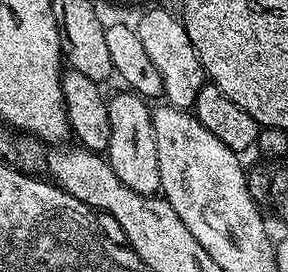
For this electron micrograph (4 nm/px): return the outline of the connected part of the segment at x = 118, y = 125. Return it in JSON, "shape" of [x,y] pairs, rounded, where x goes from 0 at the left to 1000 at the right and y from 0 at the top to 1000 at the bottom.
{"shape":[[[420,331],[410,353],[382,349],[372,379],[385,434],[385,522],[372,585],[385,625],[399,625],[399,654],[455,684],[469,713],[549,717],[559,702],[552,551],[538,551],[538,471],[521,386],[472,338],[444,331]]]}

